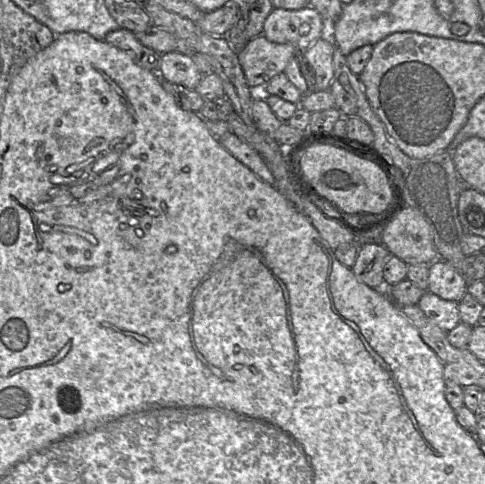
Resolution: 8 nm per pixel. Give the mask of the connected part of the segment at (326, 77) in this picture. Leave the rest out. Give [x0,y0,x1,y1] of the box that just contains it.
[303,35,334,90]

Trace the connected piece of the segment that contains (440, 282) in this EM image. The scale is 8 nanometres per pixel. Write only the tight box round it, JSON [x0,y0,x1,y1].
[428,258,467,302]

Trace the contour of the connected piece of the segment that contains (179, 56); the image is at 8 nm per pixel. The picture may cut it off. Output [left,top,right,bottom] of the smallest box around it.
[158,52,203,89]

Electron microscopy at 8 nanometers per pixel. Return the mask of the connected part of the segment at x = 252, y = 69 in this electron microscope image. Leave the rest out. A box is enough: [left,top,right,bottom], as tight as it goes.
[238,35,299,93]

